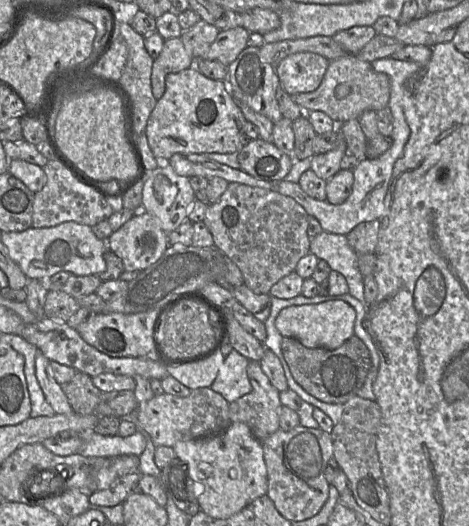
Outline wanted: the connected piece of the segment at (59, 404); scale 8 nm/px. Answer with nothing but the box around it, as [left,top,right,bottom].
[35,350,74,415]

